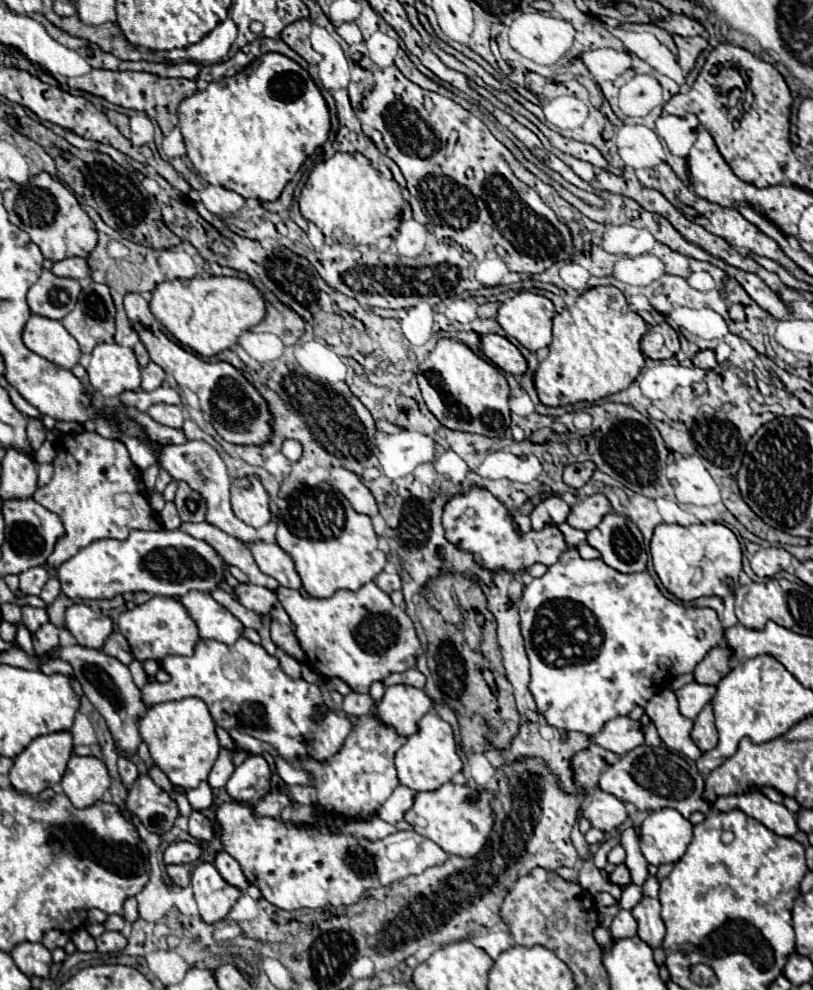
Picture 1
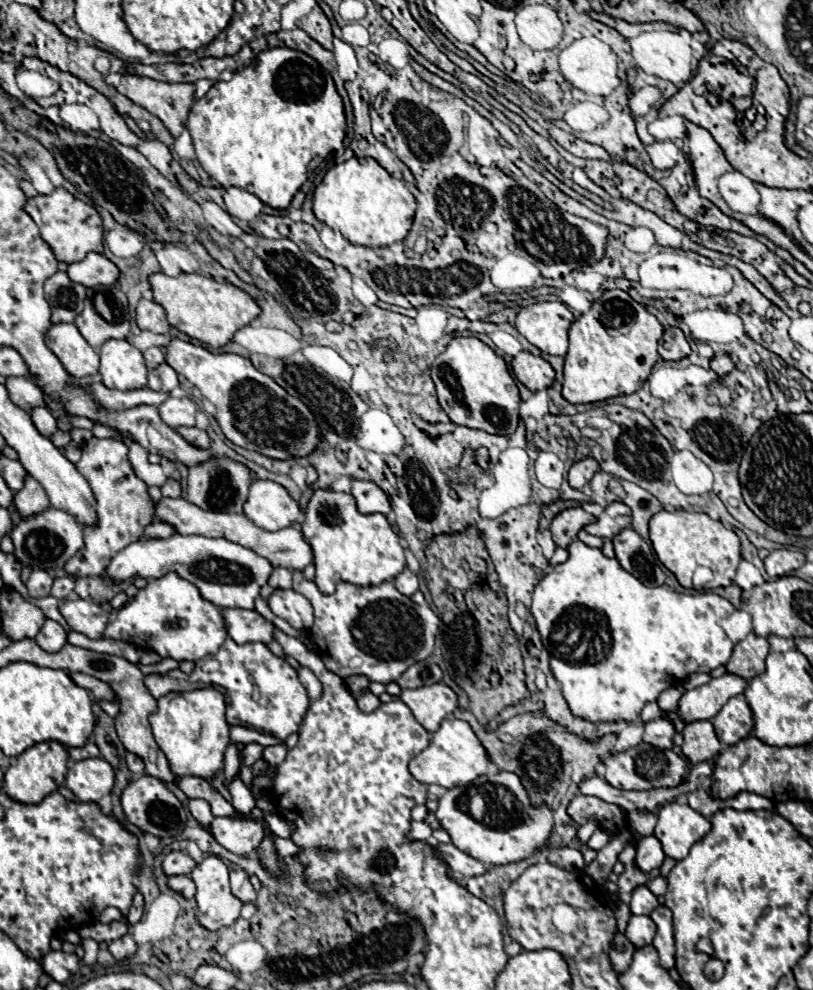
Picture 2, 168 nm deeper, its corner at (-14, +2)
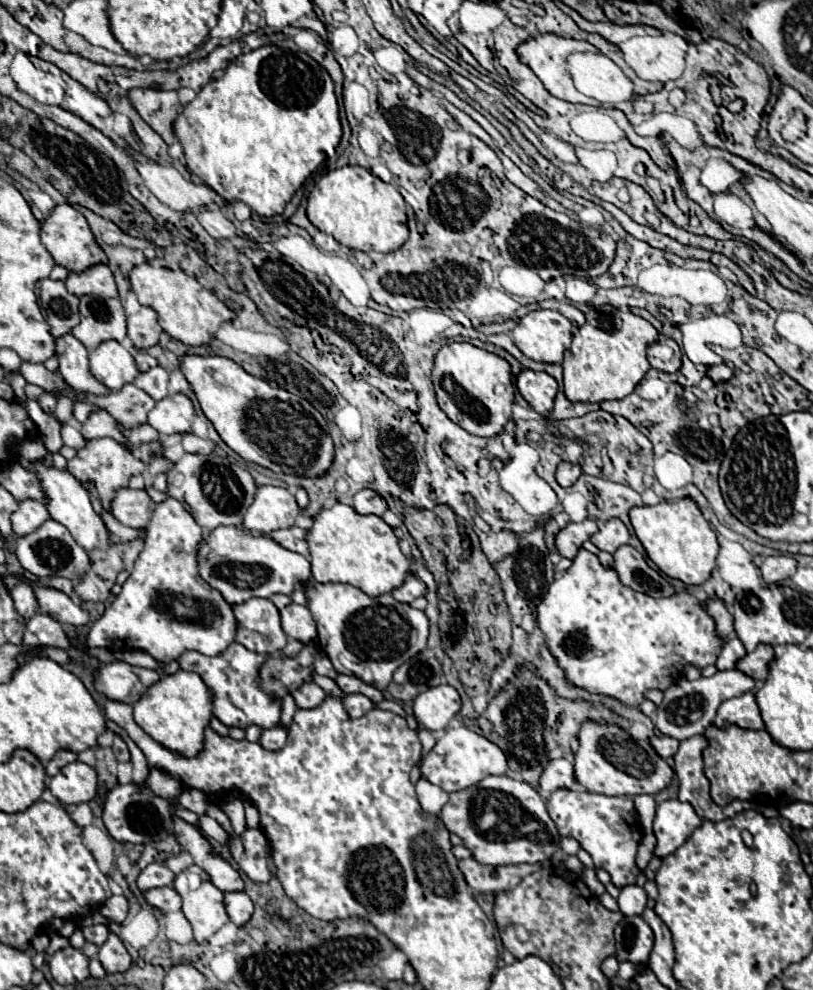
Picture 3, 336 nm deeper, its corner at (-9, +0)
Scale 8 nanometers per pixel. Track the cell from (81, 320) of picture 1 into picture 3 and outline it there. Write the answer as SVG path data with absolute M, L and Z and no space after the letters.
M91 295L81 297L81 321L71 331L89 351L99 347L103 341L123 341L127 337L125 311L117 297L99 299Z

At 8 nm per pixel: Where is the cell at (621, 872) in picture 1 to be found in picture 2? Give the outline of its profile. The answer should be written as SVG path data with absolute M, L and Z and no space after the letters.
M654 835L638 839L638 843L636 843L636 865L644 873L658 869L662 865L662 861L664 861L664 851L662 851L660 841Z

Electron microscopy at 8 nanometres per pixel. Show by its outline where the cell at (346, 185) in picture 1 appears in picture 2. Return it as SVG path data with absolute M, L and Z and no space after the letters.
M354 157L328 169L314 191L312 202L318 221L342 233L350 243L364 247L384 247L404 241L416 211L416 199L406 189L404 181L394 179L372 157Z

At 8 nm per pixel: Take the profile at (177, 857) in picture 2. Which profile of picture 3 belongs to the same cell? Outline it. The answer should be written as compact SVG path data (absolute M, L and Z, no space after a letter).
M151 863L141 871L137 885L141 891L149 891L153 887L173 885L173 879L175 879L175 873L165 863Z

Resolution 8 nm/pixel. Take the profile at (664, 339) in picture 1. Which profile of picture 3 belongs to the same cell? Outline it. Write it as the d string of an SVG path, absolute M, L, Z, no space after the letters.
M661 335L659 341L647 347L647 359L651 367L665 373L675 373L681 367L681 355L683 353L679 345L671 337L665 337L665 335Z

